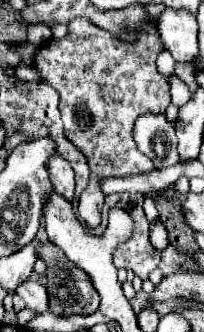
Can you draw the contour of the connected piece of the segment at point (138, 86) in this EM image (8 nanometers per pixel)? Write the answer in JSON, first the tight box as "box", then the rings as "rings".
{"box":[34,18,170,228],"rings":[[[74,18],[68,24],[68,34],[62,40],[50,38],[34,54],[34,68],[40,80],[56,88],[56,92],[60,94],[60,114],[64,122],[64,134],[86,156],[90,166],[89,183],[80,194],[78,202],[78,214],[88,228],[94,228],[101,222],[104,205],[100,190],[102,178],[124,178],[124,176],[134,176],[154,170],[150,158],[138,152],[136,142],[132,140],[132,128],[138,116],[148,112],[162,114],[170,104],[170,84],[156,72],[156,60],[163,51],[157,30],[150,20],[146,20],[136,28],[134,40],[124,40],[94,26],[88,18]]]}

